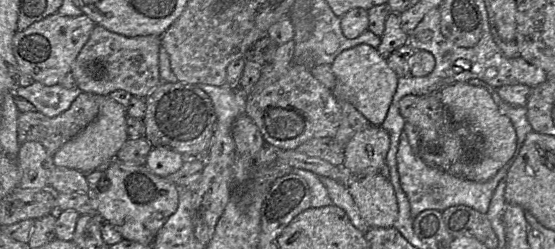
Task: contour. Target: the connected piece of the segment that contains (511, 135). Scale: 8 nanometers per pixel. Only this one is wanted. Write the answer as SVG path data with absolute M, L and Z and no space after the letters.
M467 82L443 87L440 90L440 99L456 123L470 127L481 139L479 157L466 179L476 182L488 181L507 163L516 149L516 133L510 119L500 112L486 88Z

